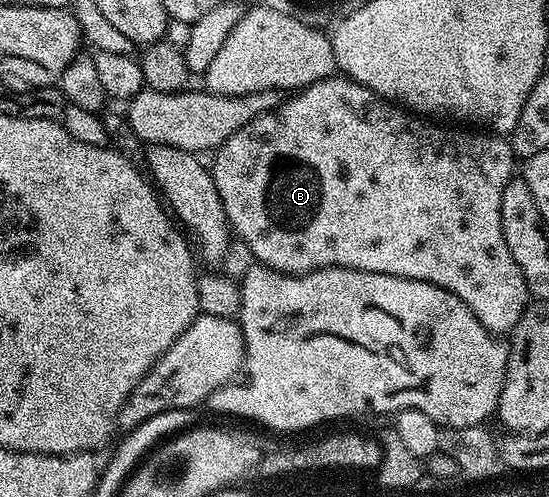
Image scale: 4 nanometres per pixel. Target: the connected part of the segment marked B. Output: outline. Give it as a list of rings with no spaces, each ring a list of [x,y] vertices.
[[[347,76],[324,78],[303,87],[299,92],[285,97],[275,110],[254,119],[246,128],[234,132],[230,140],[215,151],[216,163],[211,163],[212,179],[218,188],[218,196],[224,205],[228,224],[235,237],[248,245],[255,261],[261,266],[277,270],[279,274],[295,276],[309,274],[312,270],[322,270],[326,266],[345,266],[348,270],[365,270],[379,274],[393,274],[399,278],[413,278],[449,290],[491,334],[507,335],[518,324],[524,311],[530,305],[528,285],[522,276],[522,268],[514,264],[510,248],[506,248],[506,236],[502,236],[502,192],[514,177],[512,158],[514,151],[507,137],[491,132],[477,132],[472,128],[449,128],[444,124],[427,126],[423,117],[409,112],[380,98],[362,84],[353,82]]]

